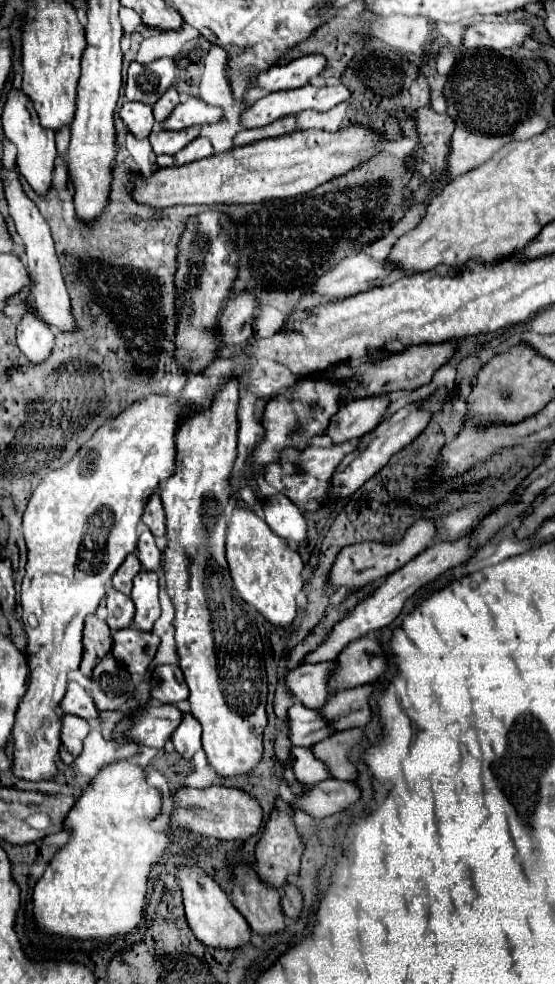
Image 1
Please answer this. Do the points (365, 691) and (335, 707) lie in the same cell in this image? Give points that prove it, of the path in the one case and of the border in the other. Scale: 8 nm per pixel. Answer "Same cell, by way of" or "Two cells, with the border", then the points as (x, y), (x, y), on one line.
Same cell, by way of (350, 698)

